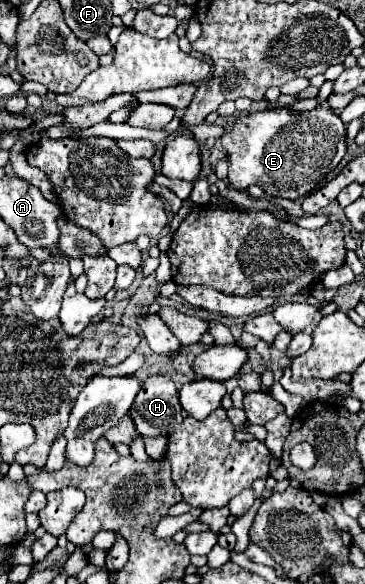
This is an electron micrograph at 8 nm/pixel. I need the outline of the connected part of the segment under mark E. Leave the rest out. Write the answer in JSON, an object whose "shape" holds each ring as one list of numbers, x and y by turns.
{"shape":[[314,108,308,112,290,112,290,110,260,110,240,118,234,124,224,124,226,134,222,136,222,146,228,154,230,168,228,180,236,190,246,190,256,184,264,190,266,196,298,200,306,194,312,194,326,178,330,170,334,170,342,156,346,154,346,130,342,120,330,108]]}

